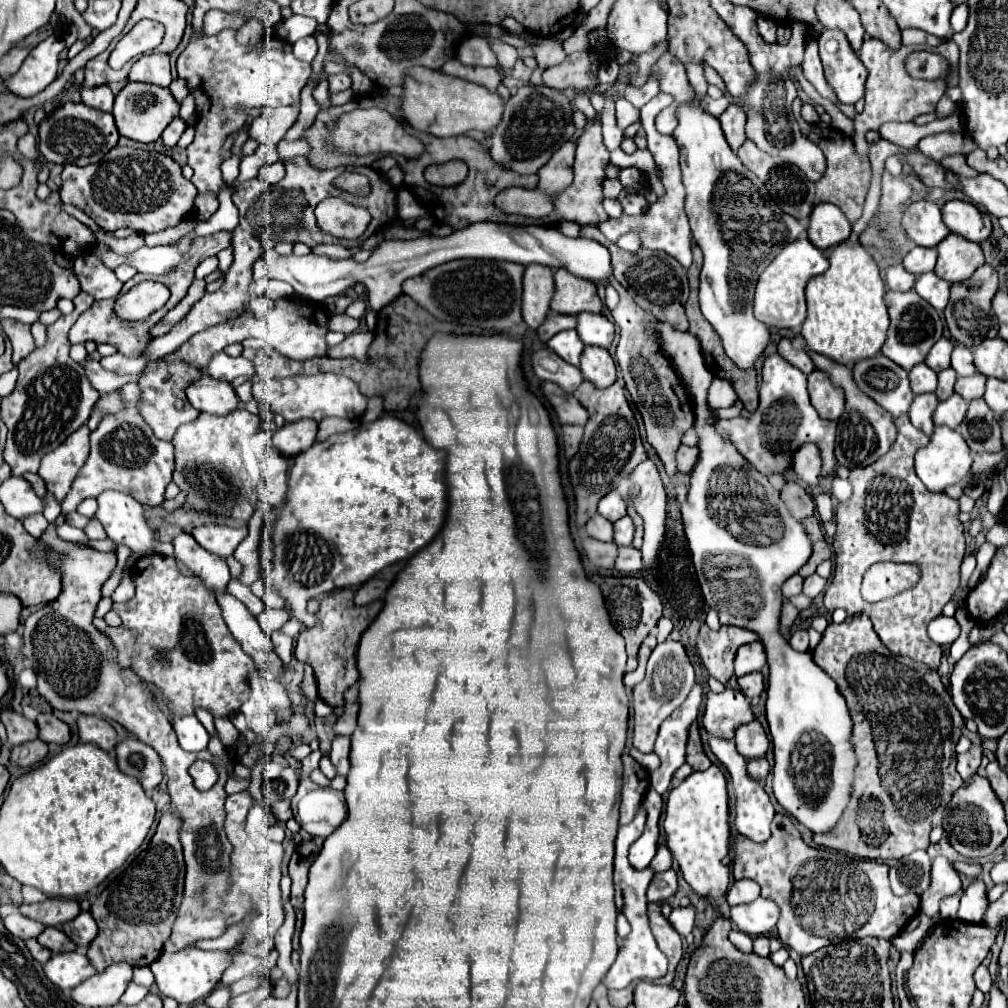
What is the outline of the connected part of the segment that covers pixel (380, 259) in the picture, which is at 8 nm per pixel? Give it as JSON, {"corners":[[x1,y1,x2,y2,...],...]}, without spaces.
{"corners":[[476,222,446,238,416,238,416,240,384,240,366,262,356,260,334,260,326,256,318,256,310,252,308,256,280,256,272,254,272,258,258,258,252,266,254,278,272,278,288,282,294,288,294,294,304,296,314,302,322,302,330,296,338,296,346,292,356,282,362,282,370,294,370,308,380,310,388,306,394,298,402,294,400,286,406,278,414,278,424,274,426,270,458,259,508,260,518,264,542,264,550,268,566,268,568,272,586,278,590,282,608,284,608,276,612,272,608,250,596,240,586,238,568,238,560,234,556,228,546,226,512,226,512,224,496,224,496,222]]}

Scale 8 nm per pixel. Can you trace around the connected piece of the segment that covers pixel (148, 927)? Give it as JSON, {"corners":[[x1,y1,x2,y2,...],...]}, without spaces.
{"corners":[[162,814,156,834,152,836,146,848,146,858,142,850,124,870,120,870,106,884,106,888,92,904,90,914,98,922,98,936,90,942,86,956,98,972,102,972,114,962,150,966,160,956,162,944,172,932,172,924,176,920,184,890,180,828,182,818,178,818,178,814]]}

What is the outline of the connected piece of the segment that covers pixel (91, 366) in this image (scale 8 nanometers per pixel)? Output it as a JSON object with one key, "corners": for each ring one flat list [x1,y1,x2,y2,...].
{"corners":[[88,358,84,362,84,370,86,370,86,376,90,380,90,384,100,392,100,394,108,394,108,392,116,392,118,388,122,388,126,382,138,382,138,378,144,374,114,374,112,370,102,370,100,362]]}

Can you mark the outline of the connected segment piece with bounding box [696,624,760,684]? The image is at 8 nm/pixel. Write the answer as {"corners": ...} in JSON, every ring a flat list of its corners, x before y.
{"corners":[[702,624,696,636,696,650,708,674,720,680,722,684,726,684,734,674,732,662,736,650,742,644,756,642,756,640,760,640,756,632,740,626,720,626,720,630,710,630,706,624]]}

